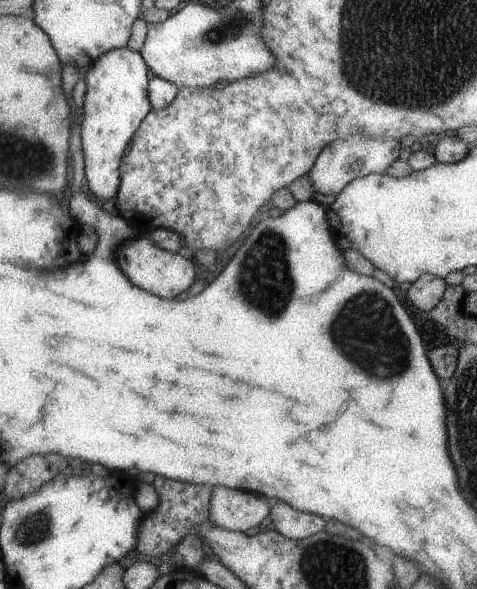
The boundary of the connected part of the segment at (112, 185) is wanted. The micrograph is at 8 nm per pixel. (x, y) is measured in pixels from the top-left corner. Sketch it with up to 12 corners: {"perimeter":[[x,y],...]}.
{"perimeter":[[140,53],[98,55],[84,76],[83,172],[117,195],[122,154],[151,109]]}

